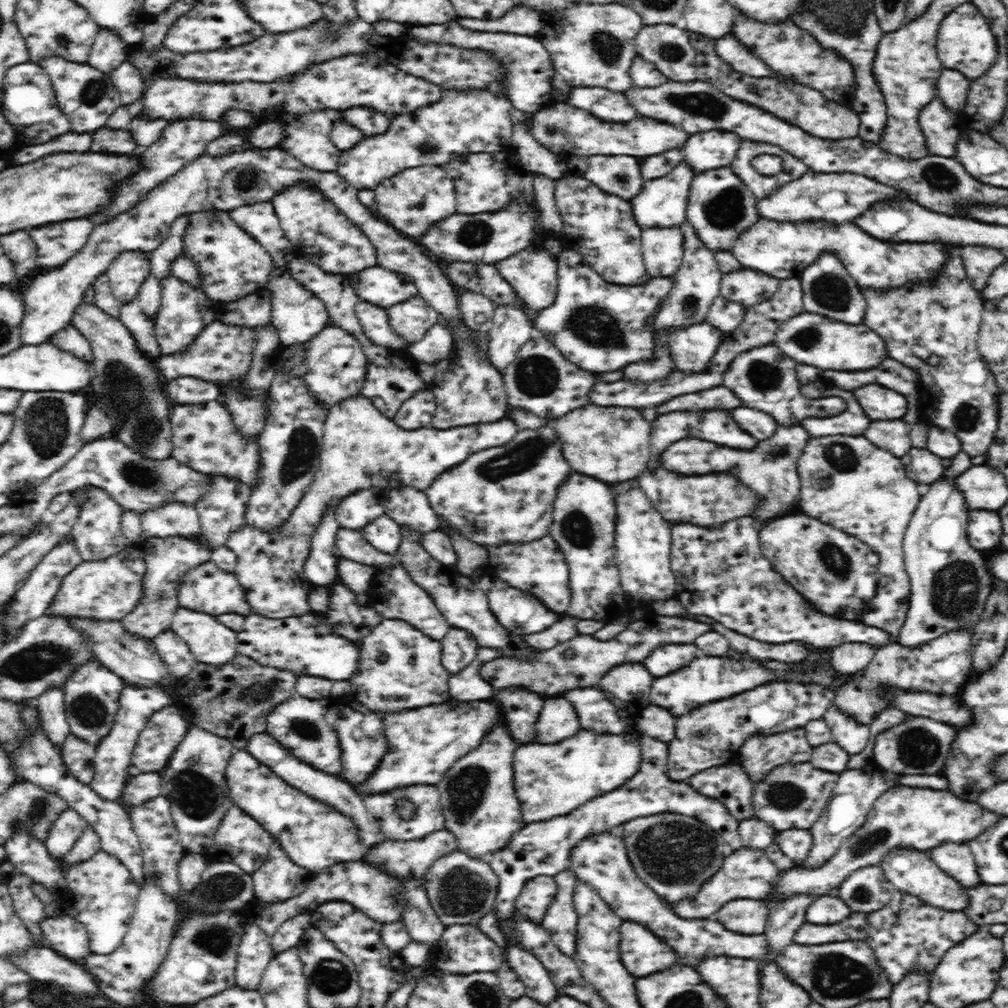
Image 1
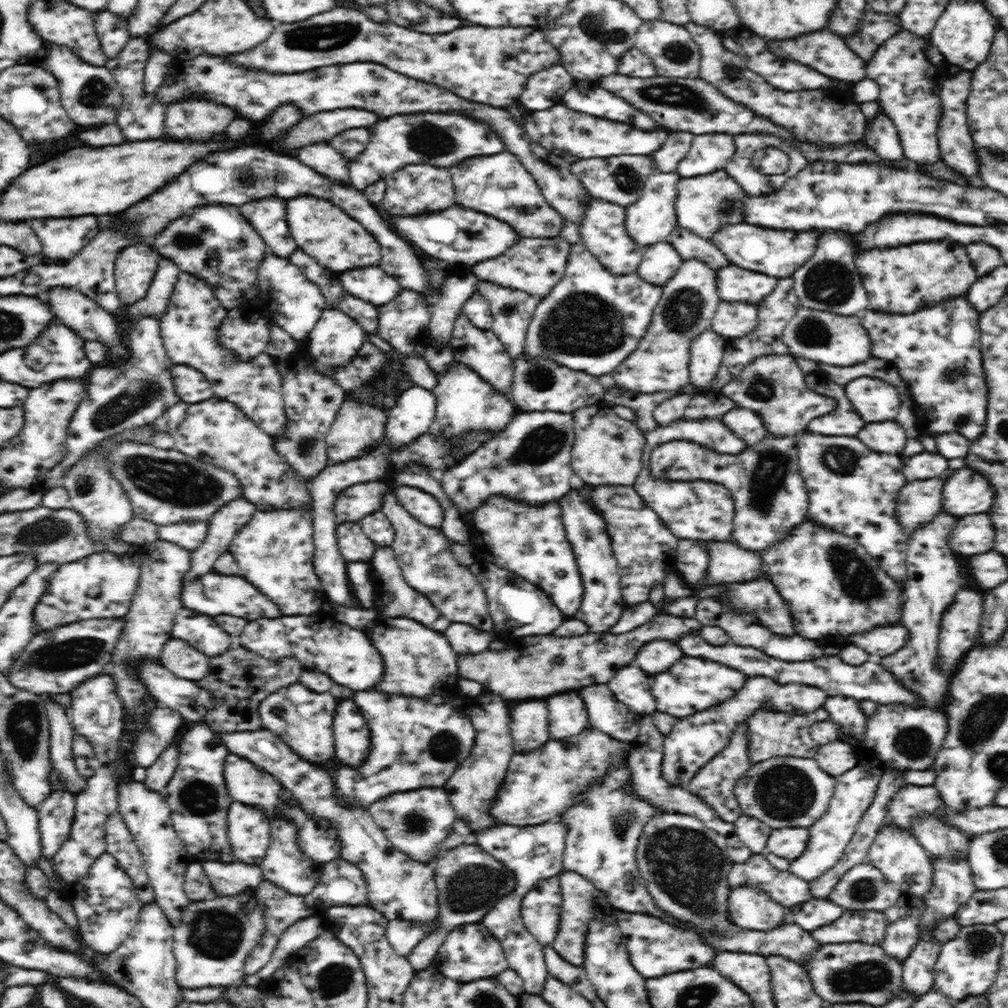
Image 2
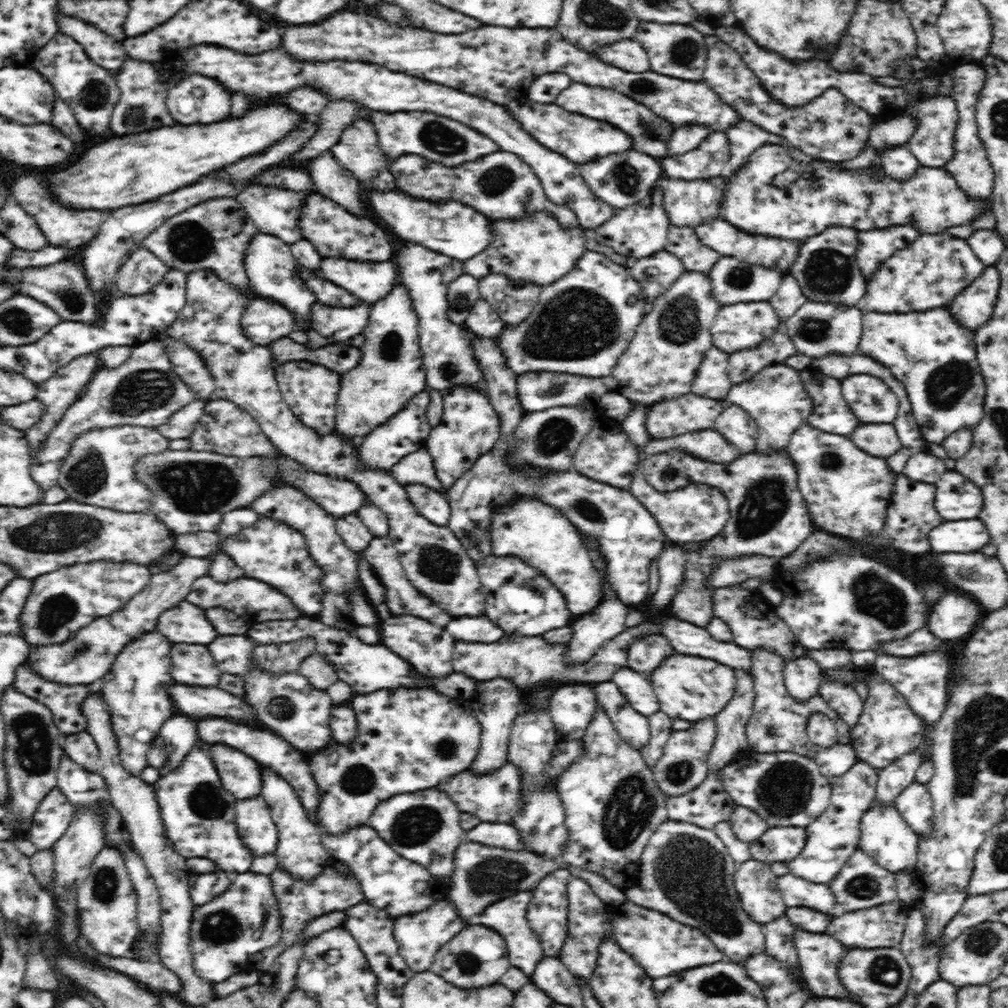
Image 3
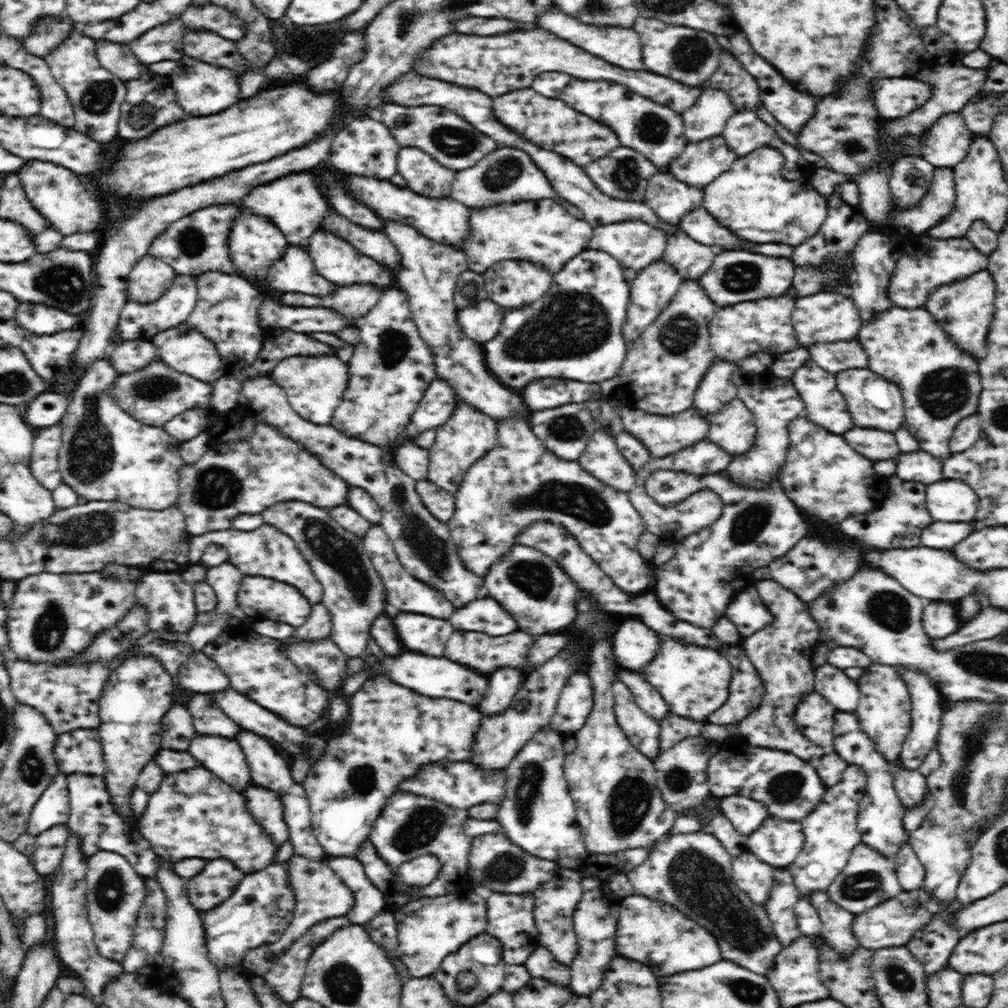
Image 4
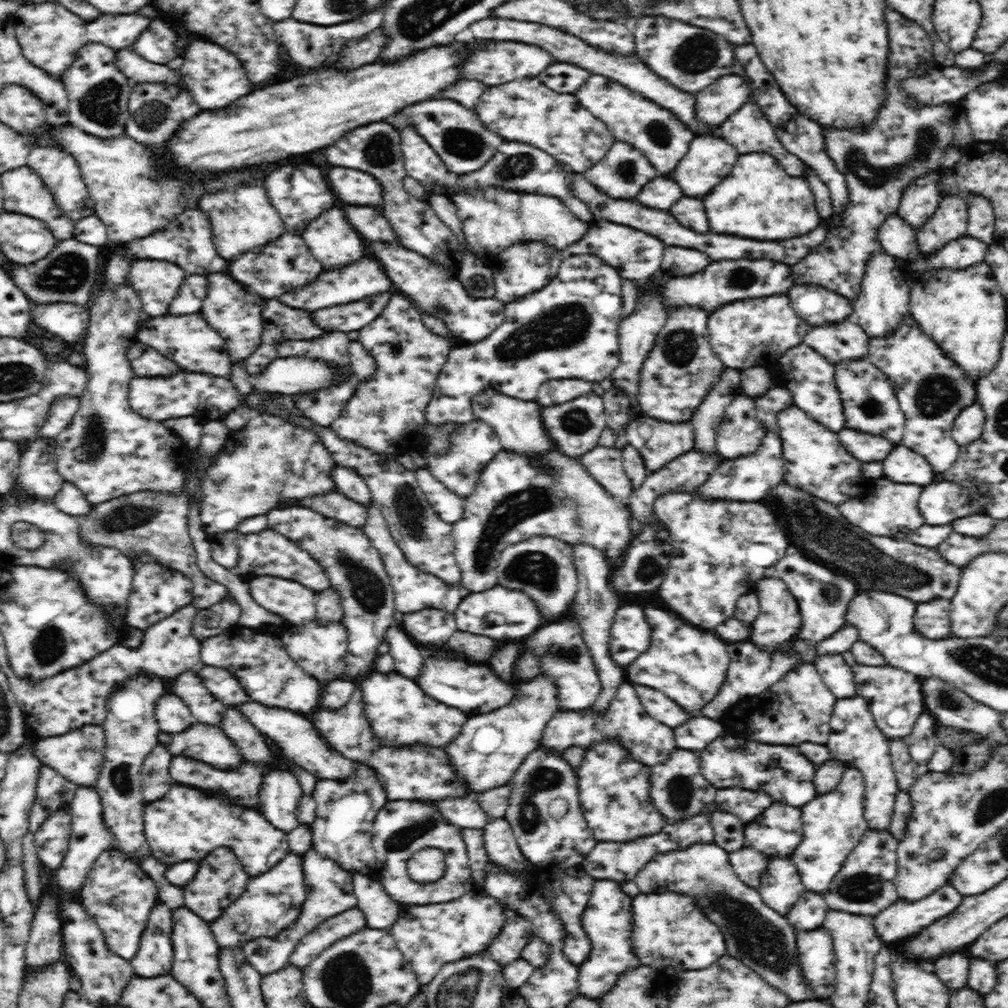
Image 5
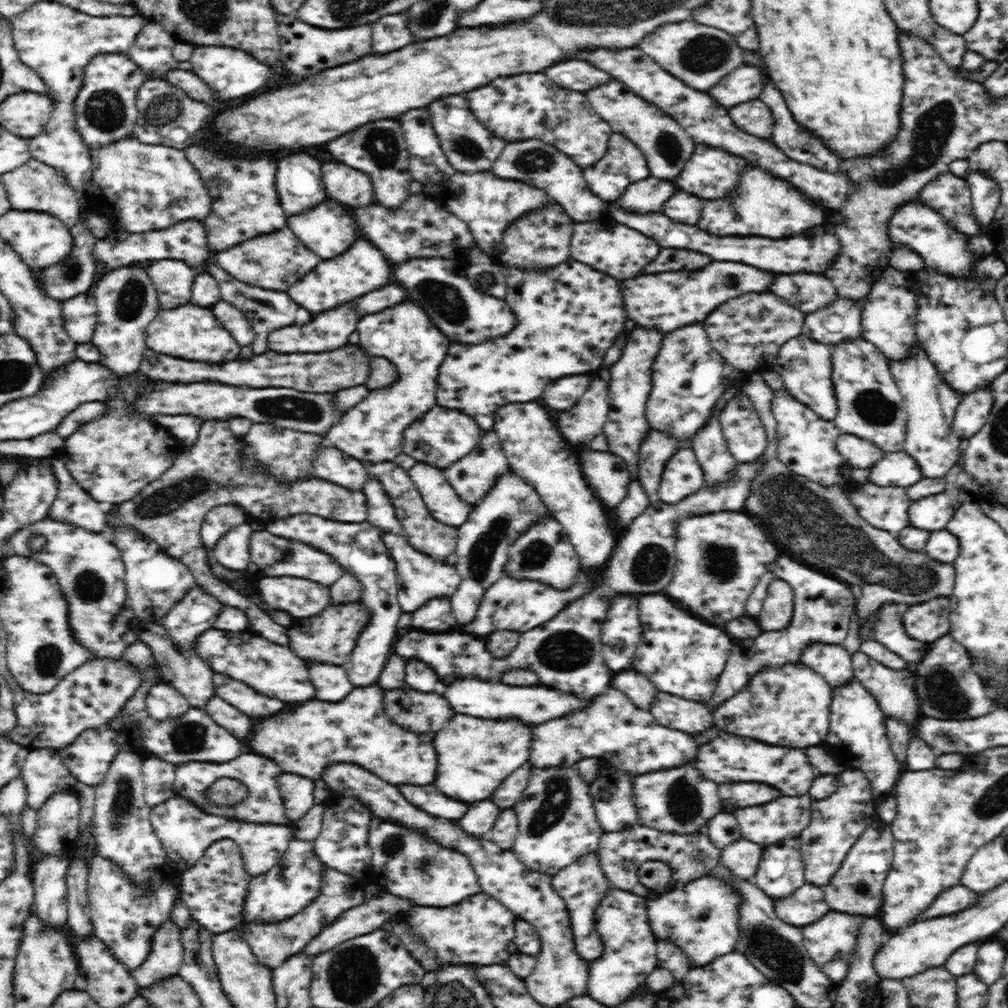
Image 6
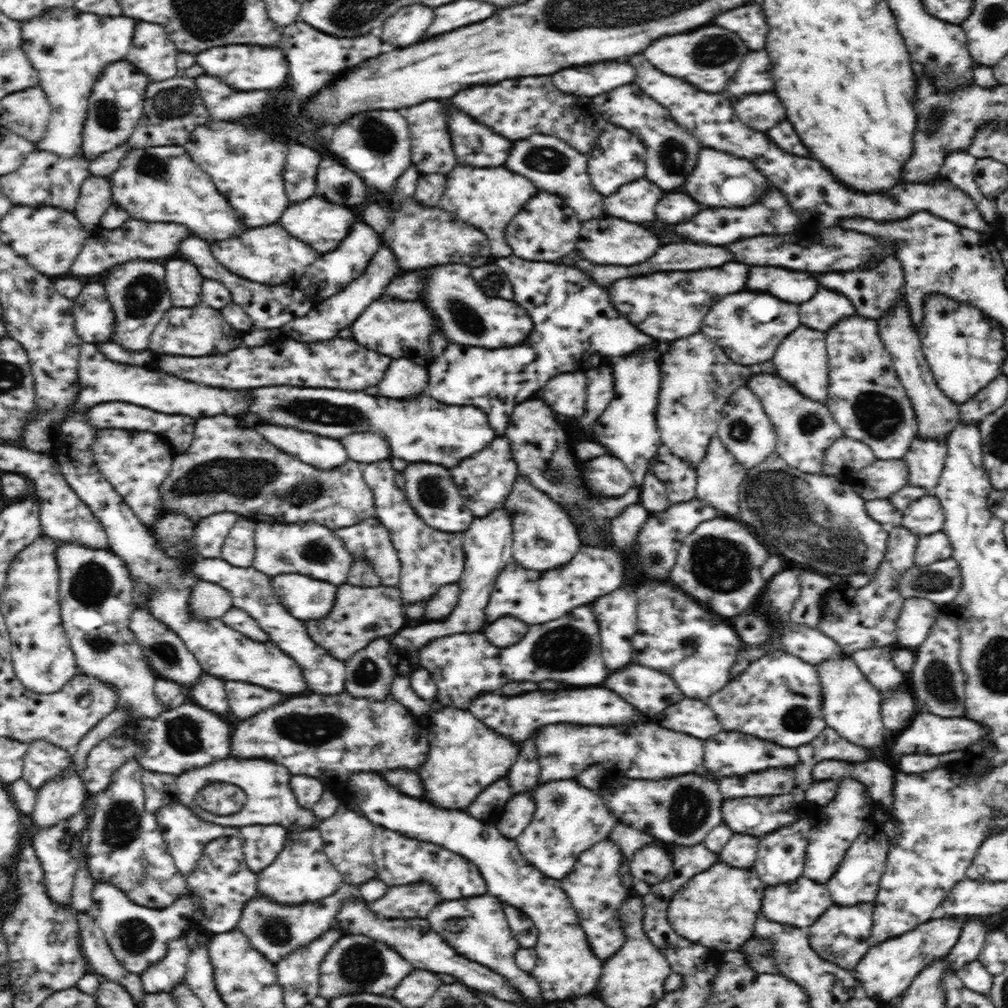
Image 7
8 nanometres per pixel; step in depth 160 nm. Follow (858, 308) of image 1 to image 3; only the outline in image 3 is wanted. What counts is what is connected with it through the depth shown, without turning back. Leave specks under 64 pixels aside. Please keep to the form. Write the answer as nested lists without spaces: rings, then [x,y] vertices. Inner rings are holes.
[[[828,226],[816,236],[808,237],[798,246],[798,262],[790,268],[798,280],[806,301],[856,307],[862,304],[867,282],[856,260],[859,231],[843,226]]]

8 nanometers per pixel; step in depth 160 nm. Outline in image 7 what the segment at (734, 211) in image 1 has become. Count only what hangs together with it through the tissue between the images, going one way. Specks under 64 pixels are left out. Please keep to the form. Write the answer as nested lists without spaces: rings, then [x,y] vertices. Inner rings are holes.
[[[640,178],[622,186],[616,194],[606,196],[604,204],[612,216],[642,224],[656,218],[654,210],[662,194],[664,192],[656,188],[650,180]]]

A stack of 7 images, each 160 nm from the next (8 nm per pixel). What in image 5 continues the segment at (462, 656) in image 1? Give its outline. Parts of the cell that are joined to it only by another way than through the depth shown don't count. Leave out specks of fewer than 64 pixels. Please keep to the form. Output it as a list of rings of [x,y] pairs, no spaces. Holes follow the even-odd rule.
[[[498,584],[486,592],[466,595],[453,614],[456,616],[456,624],[462,632],[482,634],[482,636],[490,636],[490,638],[522,638],[544,625],[543,616],[529,596],[518,590],[502,588]],[[496,616],[500,616],[504,620],[496,622]]]

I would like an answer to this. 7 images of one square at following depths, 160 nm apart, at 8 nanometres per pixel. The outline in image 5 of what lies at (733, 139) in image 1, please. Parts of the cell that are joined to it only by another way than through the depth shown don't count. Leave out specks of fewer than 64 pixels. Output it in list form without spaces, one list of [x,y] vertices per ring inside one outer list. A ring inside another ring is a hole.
[[[714,135],[695,136],[690,143],[688,152],[678,162],[678,168],[675,168],[672,171],[672,176],[669,177],[674,178],[682,186],[686,196],[704,196],[730,174],[739,155],[739,152],[721,137]]]

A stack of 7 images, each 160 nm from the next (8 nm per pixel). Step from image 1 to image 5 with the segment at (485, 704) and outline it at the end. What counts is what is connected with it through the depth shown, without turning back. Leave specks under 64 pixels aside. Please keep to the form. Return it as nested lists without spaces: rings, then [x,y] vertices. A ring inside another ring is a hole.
[[[394,671],[390,674],[374,672],[370,672],[368,678],[360,679],[358,687],[362,690],[364,716],[379,742],[388,746],[425,744],[444,749],[460,734],[462,724],[469,717],[465,712],[436,702],[422,692],[422,688],[414,680],[394,674]],[[356,763],[356,776],[346,782],[320,780],[311,798],[316,802],[312,828],[312,848],[323,857],[337,862],[344,870],[371,873],[377,862],[371,845],[374,818],[390,801],[376,772],[366,764]]]

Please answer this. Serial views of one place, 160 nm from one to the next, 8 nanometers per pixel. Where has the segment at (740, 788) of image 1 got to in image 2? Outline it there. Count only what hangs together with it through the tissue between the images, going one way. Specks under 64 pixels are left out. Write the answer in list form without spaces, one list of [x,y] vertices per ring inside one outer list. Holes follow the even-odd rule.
[[[742,722],[734,730],[734,734],[730,736],[730,742],[726,744],[726,748],[699,770],[687,788],[691,794],[698,796],[710,809],[714,809],[722,820],[731,823],[738,820],[738,817],[743,814],[734,793],[736,784],[747,774],[747,770],[753,764],[748,756],[746,726],[747,723]]]

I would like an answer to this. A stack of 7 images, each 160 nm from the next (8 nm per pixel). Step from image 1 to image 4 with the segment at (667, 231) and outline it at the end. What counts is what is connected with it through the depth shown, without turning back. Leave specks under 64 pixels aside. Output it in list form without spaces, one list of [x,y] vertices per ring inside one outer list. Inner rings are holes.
[[[662,260],[654,261],[636,273],[636,278],[631,281],[630,305],[624,327],[622,328],[624,342],[632,342],[632,340],[638,338],[660,316],[662,310],[670,304],[670,300],[678,292],[682,281],[683,278],[676,272],[676,269]]]

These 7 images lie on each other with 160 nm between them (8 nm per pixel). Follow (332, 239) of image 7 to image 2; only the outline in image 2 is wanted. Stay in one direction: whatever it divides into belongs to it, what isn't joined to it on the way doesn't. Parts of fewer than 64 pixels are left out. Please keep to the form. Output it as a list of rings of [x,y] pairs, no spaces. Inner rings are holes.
[[[379,265],[340,272],[340,282],[347,294],[376,307],[390,303],[402,290],[398,281]]]

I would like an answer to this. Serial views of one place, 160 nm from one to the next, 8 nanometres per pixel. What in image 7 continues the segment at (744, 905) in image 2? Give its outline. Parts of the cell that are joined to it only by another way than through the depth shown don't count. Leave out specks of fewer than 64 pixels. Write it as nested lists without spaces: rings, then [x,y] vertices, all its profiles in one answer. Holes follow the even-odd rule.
[[[735,833],[718,853],[719,860],[734,868],[751,869],[757,857],[759,838]]]

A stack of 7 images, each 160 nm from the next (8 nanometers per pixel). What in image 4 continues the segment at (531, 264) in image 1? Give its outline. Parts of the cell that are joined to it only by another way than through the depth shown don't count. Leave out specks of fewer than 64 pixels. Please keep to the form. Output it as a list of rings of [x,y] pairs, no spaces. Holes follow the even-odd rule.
[[[552,199],[528,200],[516,204],[496,204],[488,208],[470,208],[470,236],[462,244],[468,269],[483,274],[503,260],[523,260],[541,264],[552,274],[564,268],[568,260],[588,249],[594,227],[578,220]]]

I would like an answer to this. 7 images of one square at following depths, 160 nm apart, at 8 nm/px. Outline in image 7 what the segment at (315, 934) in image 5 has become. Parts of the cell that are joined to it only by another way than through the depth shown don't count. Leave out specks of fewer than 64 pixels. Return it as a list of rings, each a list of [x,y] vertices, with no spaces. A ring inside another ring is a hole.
[[[414,882],[389,887],[380,900],[368,903],[368,911],[378,918],[426,918],[441,903],[442,899],[429,882]]]

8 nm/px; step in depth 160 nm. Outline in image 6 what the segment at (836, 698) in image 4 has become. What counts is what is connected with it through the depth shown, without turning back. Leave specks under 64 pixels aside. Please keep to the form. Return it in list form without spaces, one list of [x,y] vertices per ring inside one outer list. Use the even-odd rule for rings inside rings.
[[[812,642],[802,648],[800,656],[800,661],[823,676],[832,688],[838,688],[854,677],[852,655],[840,644]]]

